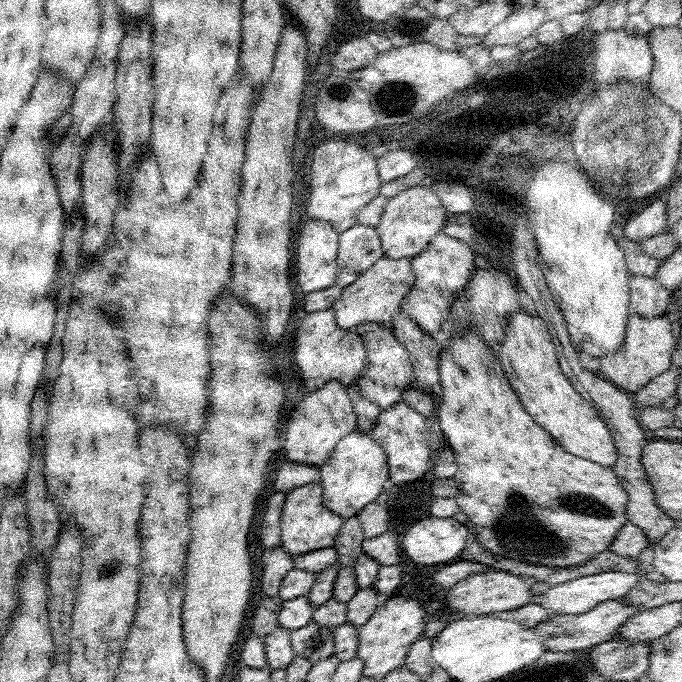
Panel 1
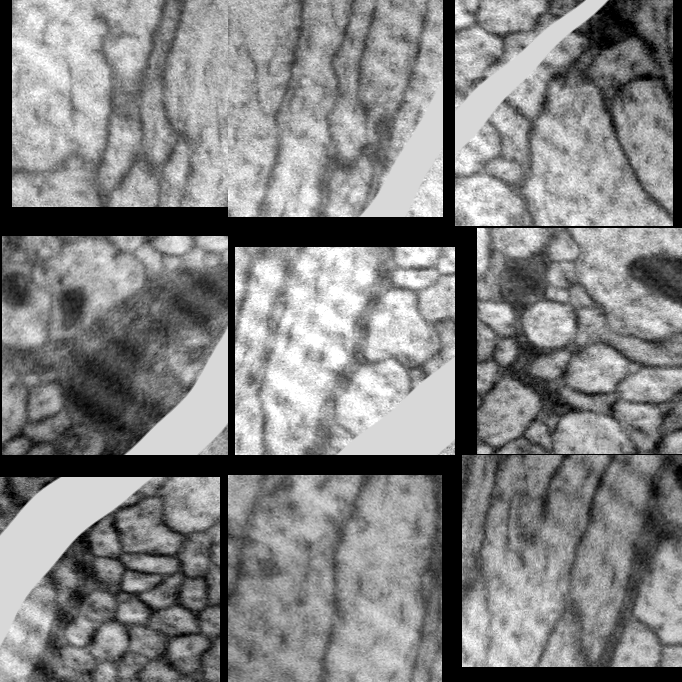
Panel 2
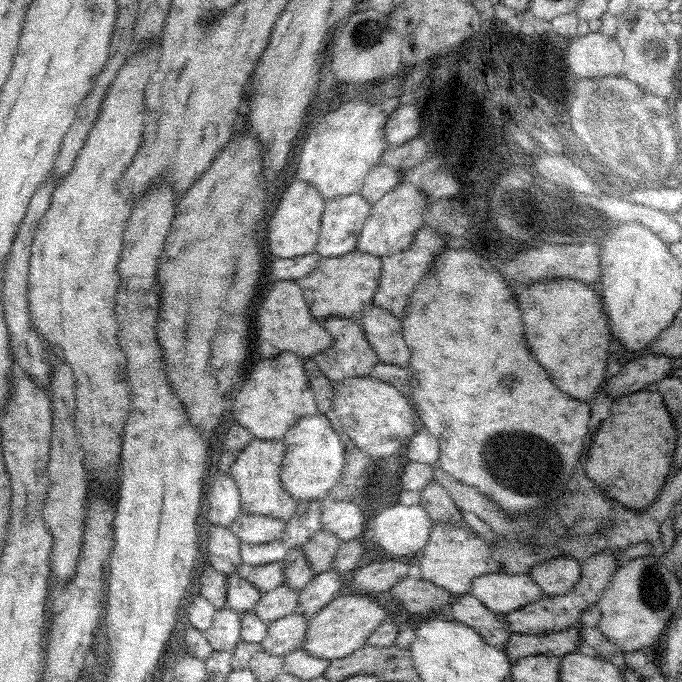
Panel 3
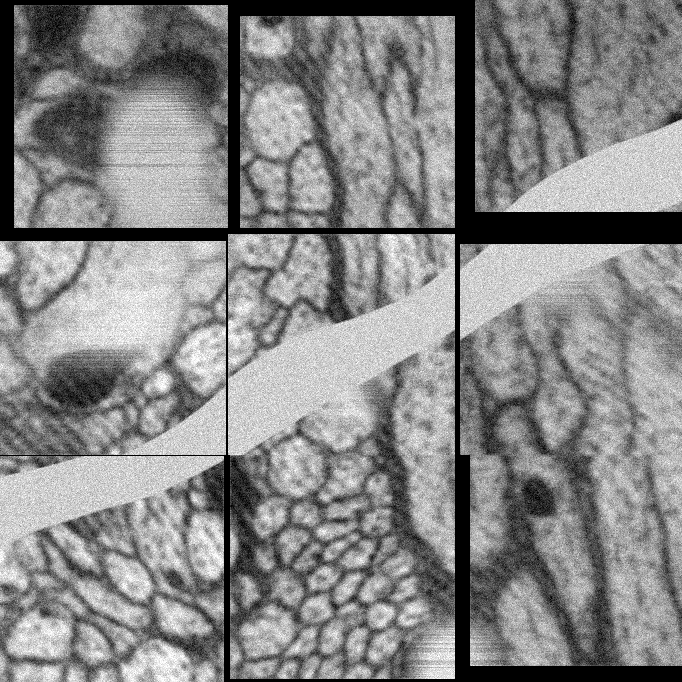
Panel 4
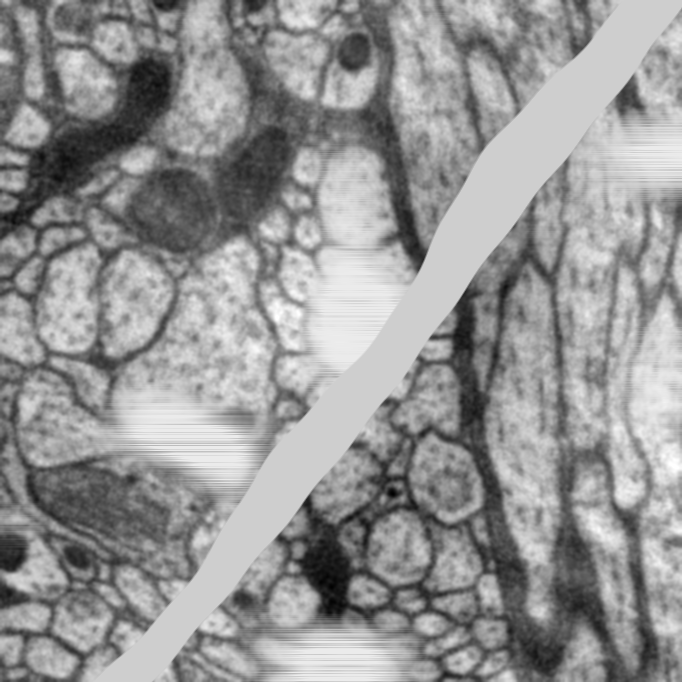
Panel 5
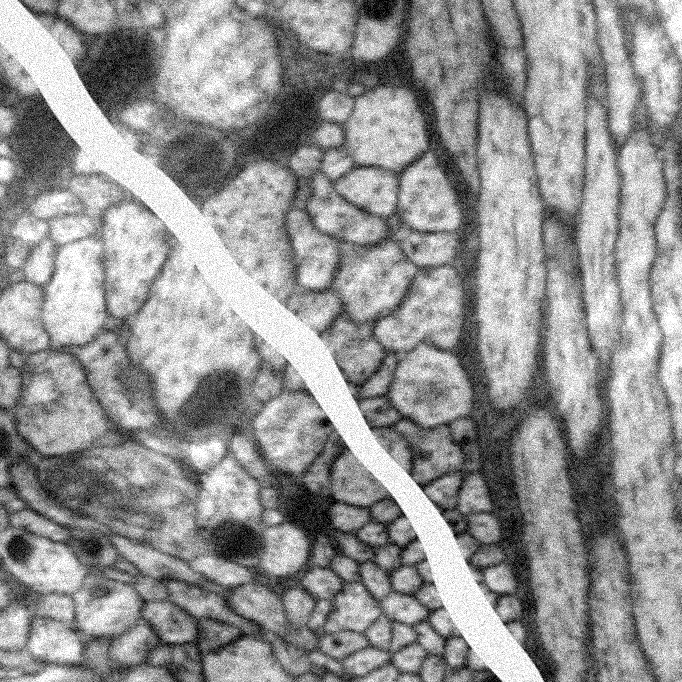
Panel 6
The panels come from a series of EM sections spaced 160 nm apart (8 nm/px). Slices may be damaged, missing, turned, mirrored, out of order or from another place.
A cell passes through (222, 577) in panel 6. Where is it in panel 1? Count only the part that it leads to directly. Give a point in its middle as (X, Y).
(572, 597)

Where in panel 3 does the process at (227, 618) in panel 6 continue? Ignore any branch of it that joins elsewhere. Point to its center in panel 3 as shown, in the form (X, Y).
(554, 578)

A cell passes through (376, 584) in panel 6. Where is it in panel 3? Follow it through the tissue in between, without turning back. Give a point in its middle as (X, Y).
(323, 588)

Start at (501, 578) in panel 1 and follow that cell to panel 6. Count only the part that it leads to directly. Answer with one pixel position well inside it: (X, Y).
(229, 518)

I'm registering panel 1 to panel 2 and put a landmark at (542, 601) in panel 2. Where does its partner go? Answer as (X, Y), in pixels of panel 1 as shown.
(200, 218)

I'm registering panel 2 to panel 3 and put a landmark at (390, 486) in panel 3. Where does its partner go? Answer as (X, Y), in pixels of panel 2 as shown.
(530, 286)

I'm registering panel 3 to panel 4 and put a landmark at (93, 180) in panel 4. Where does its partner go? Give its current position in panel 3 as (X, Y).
(543, 258)

